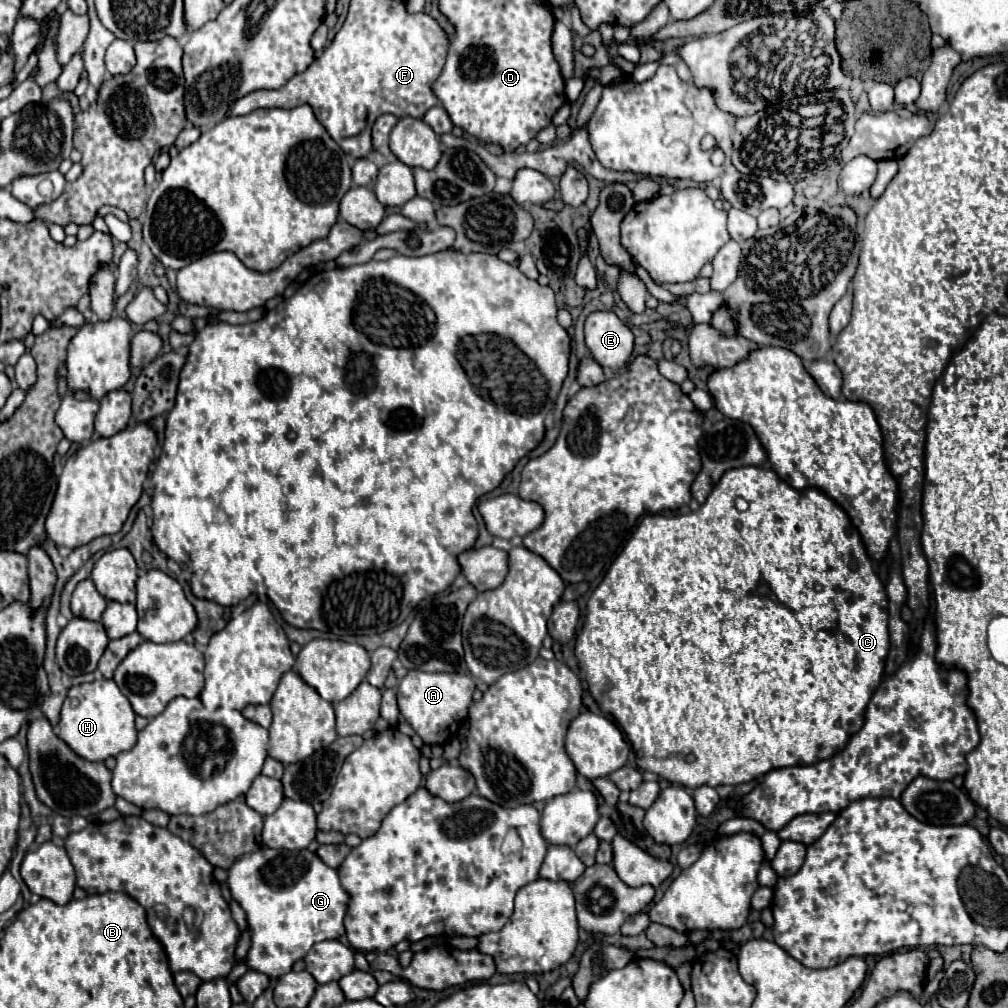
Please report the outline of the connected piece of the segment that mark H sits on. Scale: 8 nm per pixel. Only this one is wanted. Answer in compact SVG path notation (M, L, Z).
M113 679L75 685L69 689L61 709L59 737L73 749L73 753L87 761L105 761L107 757L117 757L119 753L133 749L137 743L135 711Z

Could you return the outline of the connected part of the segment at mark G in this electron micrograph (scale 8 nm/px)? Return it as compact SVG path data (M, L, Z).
M263 847L235 861L227 883L233 899L247 913L251 947L245 963L249 969L265 973L271 979L289 973L293 963L303 959L315 943L345 935L343 919L351 895L341 887L337 871L309 849L287 851Z

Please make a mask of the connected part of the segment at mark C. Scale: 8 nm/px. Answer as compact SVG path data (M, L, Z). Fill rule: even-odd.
M739 467L739 469L731 469L727 471L719 483L713 487L711 495L707 497L707 501L697 509L691 511L687 515L647 515L641 519L641 523L637 525L635 533L631 535L631 539L627 541L625 549L617 555L617 559L613 561L613 565L609 567L609 571L605 573L601 585L597 585L597 589L593 591L593 595L587 601L587 619L583 629L576 636L575 657L579 661L580 677L586 681L587 689L593 699L597 701L599 709L607 715L611 715L617 725L625 731L627 739L633 745L635 751L635 761L643 771L653 771L655 775L667 779L669 783L677 783L683 787L691 787L697 789L701 785L739 785L739 783L747 783L753 781L765 773L769 773L771 769L781 769L781 767L793 767L793 765L811 765L813 761L821 761L825 757L831 757L833 753L837 753L837 749L845 747L845 741L849 741L849 737L853 733L857 733L857 729L861 729L861 721L863 721L863 713L865 713L865 705L869 703L869 697L873 695L873 691L877 689L879 681L881 681L881 673L885 667L885 659L889 653L889 631L887 631L887 593L883 583L879 581L879 577L873 571L873 561L867 555L865 543L861 539L861 535L857 533L857 529L851 525L847 513L825 493L821 493L819 489L803 489L797 491L791 485L787 485L783 479L779 479L779 475L775 471L767 471L761 467ZM743 497L749 503L749 509L745 513L735 509L735 499Z

